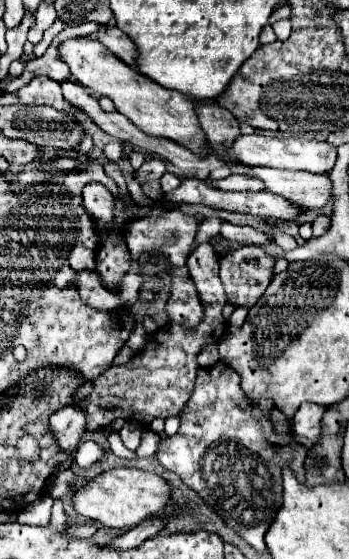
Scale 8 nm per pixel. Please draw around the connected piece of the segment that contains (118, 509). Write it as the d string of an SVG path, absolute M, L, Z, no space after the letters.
M109 469L87 481L73 497L73 507L79 515L89 517L111 529L131 529L149 517L165 511L169 505L169 485L155 473L141 469Z

